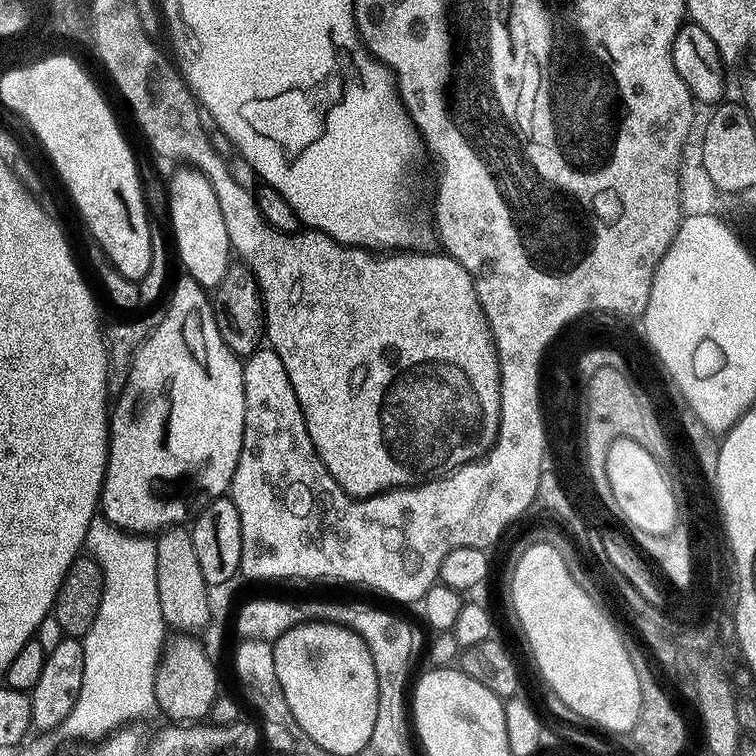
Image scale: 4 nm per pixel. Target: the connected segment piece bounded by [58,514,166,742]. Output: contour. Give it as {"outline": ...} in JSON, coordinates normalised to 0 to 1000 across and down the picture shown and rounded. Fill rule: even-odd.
{"outline":[[[128,680],[119,690],[111,713],[123,741],[132,745],[138,761],[135,802],[130,802],[130,817],[124,828],[108,843],[114,865],[114,892],[108,892],[108,913],[98,929],[98,939],[87,944],[77,968],[90,981],[131,981],[155,963],[185,955],[189,947],[208,940],[206,885],[220,851],[220,827],[210,800],[208,761],[205,758],[205,713],[179,704],[163,704],[136,681]]]}

